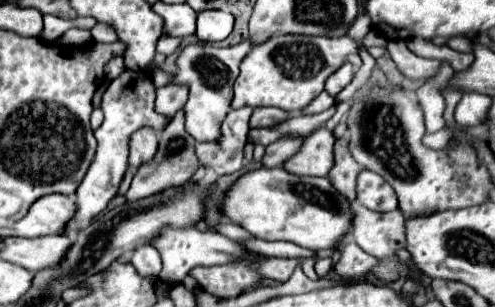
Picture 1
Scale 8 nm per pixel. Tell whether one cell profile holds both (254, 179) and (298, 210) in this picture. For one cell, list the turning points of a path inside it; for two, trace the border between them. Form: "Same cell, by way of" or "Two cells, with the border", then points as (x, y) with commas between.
Same cell, by way of (271, 194)

